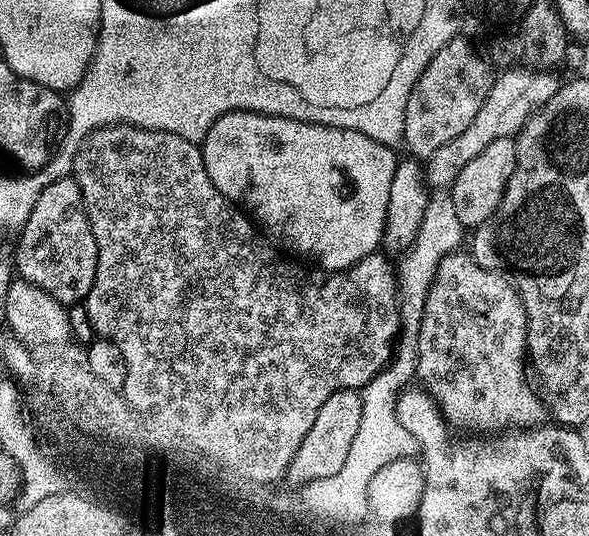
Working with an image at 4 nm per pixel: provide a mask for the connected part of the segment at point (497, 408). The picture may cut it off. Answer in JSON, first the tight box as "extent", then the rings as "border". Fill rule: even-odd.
{"extent":[416,252,547,436],"border":[[[452,252],[443,256],[427,292],[427,304],[423,308],[423,328],[419,328],[416,381],[433,398],[441,418],[454,431],[470,430],[473,433],[470,435],[473,436],[489,436],[494,432],[532,431],[545,422],[543,420],[545,412],[547,416],[547,406],[542,395],[533,391],[533,386],[525,375],[529,321],[523,300],[516,285],[502,271],[488,270],[477,263],[472,253],[461,253]]]}

